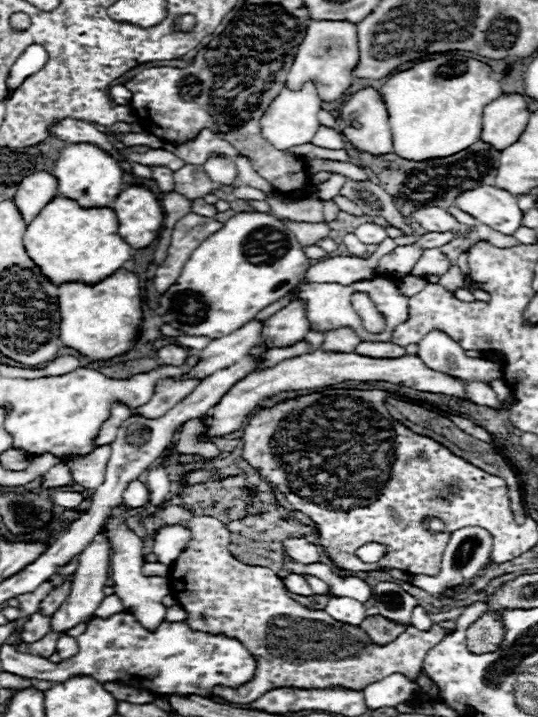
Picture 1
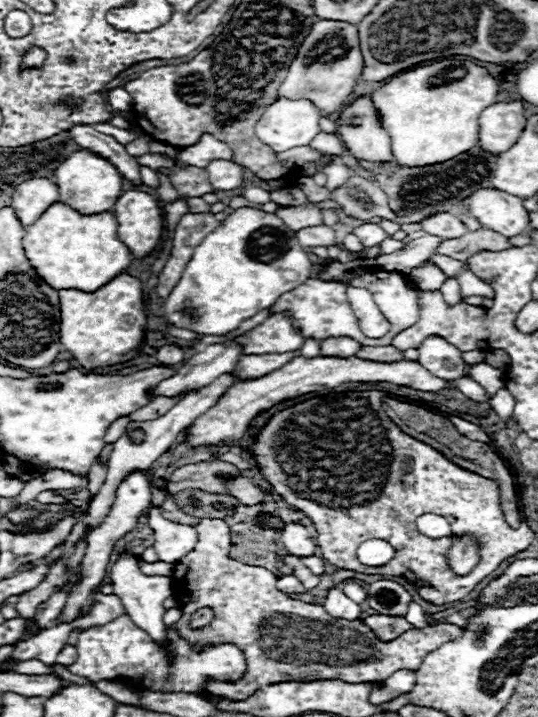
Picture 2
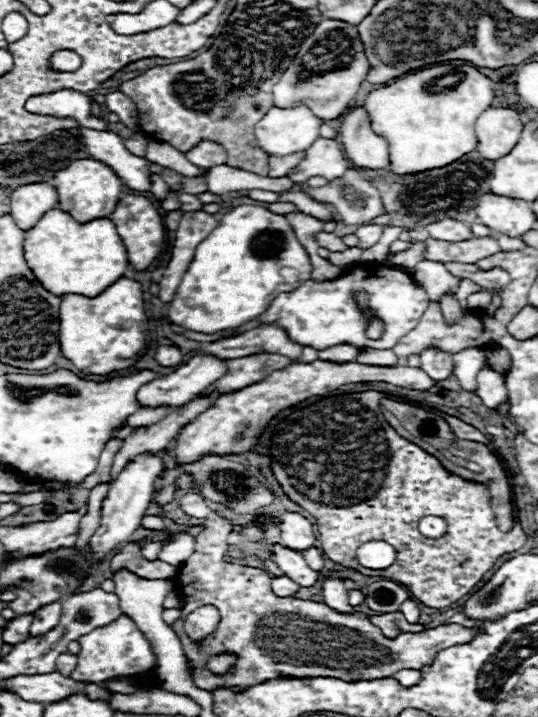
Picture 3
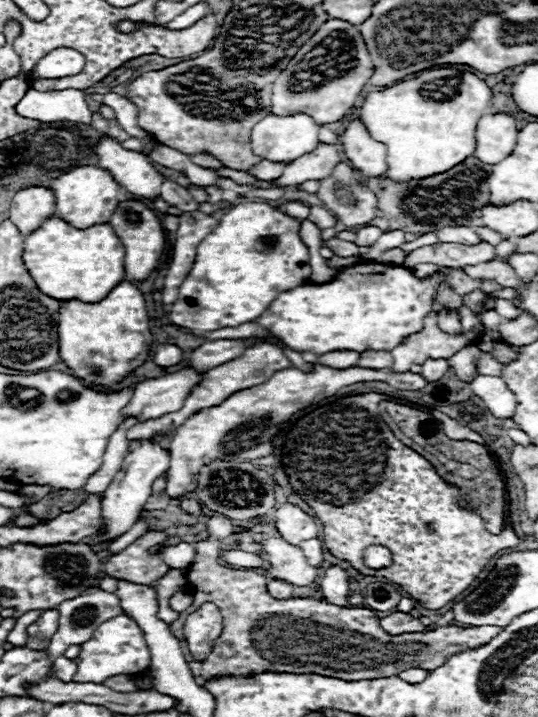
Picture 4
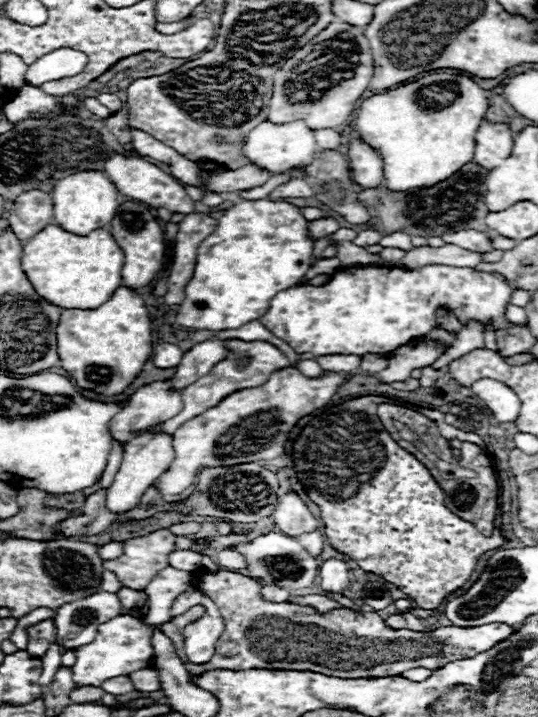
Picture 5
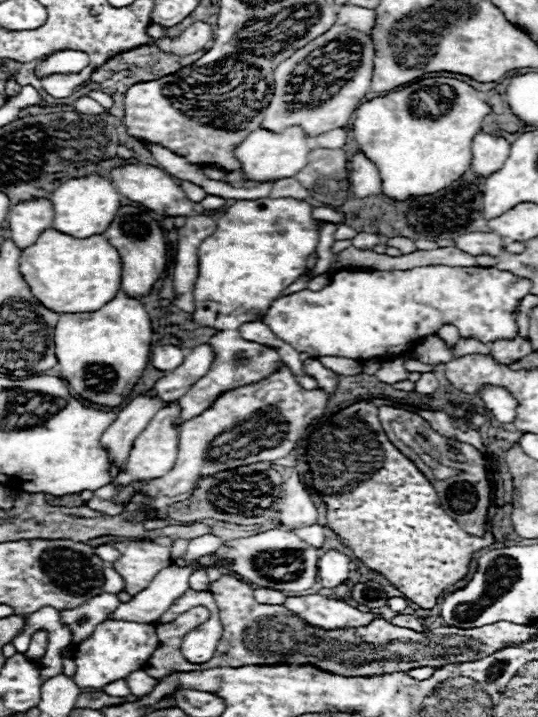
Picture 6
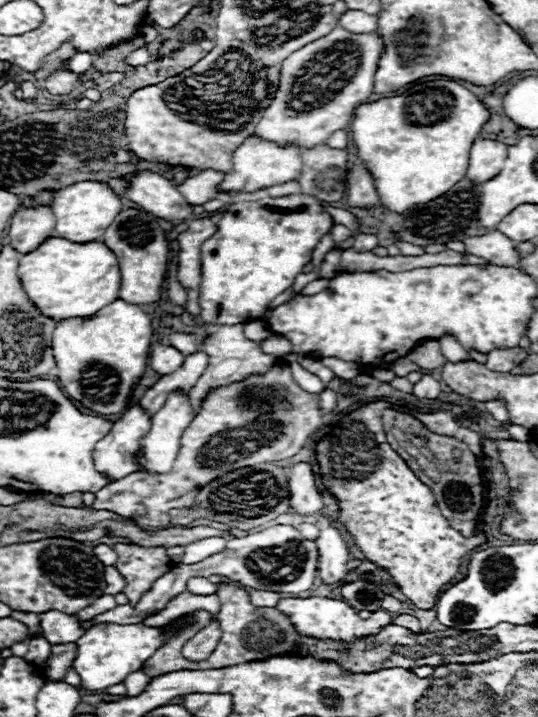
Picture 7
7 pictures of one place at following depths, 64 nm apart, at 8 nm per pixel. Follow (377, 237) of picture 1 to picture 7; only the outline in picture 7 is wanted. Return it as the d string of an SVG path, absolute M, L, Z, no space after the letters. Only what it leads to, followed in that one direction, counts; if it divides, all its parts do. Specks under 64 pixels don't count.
M358 234L354 244L352 244L352 248L356 252L372 252L376 246L378 246L378 240L372 234Z

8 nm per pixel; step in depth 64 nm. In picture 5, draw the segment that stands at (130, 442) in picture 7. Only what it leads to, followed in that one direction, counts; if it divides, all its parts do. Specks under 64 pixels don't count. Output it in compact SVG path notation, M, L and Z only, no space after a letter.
M164 380L136 390L110 422L110 436L120 444L126 444L134 438L134 432L174 416L182 408L182 400L180 392L170 392L168 388L170 386Z

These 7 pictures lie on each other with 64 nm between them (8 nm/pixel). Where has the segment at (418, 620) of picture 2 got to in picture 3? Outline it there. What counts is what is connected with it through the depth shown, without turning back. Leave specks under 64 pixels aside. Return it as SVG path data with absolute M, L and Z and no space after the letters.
M413 599L406 600L400 607L400 611L404 616L406 616L406 620L408 622L418 622L418 616L420 616L420 608L418 608L418 604Z

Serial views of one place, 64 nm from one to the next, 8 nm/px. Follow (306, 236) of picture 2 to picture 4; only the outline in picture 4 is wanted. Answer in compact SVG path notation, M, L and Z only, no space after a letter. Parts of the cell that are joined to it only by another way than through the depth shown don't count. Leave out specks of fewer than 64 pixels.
M332 238L330 242L326 242L326 246L336 254L336 256L342 256L342 258L348 258L348 256L354 256L358 254L358 246L354 242L342 242L338 238Z

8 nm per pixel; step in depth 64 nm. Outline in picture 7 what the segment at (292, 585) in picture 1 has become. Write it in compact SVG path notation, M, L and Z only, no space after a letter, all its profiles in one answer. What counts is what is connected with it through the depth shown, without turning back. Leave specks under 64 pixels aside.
M252 590L250 592L250 602L256 606L256 608L274 608L280 600L280 594L278 592L268 592L268 590Z

